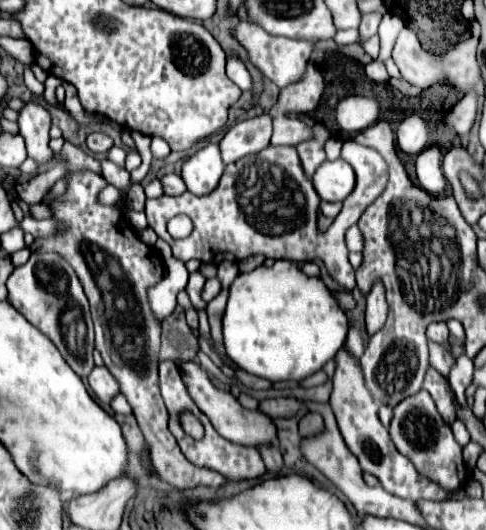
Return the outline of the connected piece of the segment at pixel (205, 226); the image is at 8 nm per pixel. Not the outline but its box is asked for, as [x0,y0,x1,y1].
[145,140,388,288]

